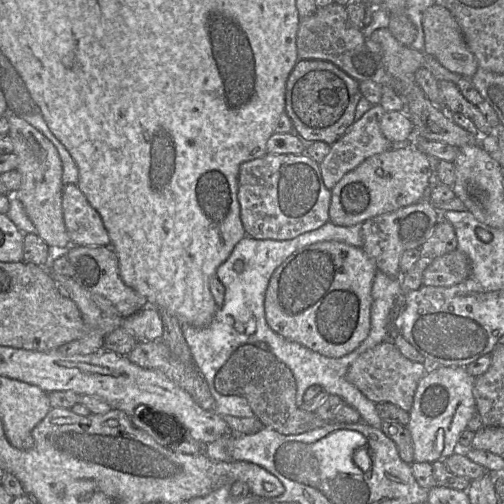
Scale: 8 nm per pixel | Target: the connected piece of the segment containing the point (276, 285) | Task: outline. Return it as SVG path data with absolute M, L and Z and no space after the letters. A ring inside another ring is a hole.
M338 241L310 244L292 253L272 274L264 307L269 327L284 338L329 358L353 352L368 337L373 304L372 285L377 268L361 247Z

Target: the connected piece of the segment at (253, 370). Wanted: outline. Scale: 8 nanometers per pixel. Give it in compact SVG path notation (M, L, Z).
M244 344L237 348L214 379L215 389L223 395L244 397L256 418L265 427L290 435L301 434L325 426L333 420L323 420L314 412L305 412L296 403L297 386L289 367L267 349L254 344Z

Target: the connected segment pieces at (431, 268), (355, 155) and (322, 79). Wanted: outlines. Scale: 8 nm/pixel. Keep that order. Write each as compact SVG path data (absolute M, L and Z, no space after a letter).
M459 250L434 259L423 273L424 286L450 287L465 281L471 274L469 258Z
M381 104L374 105L360 119L354 121L337 141L331 144L330 152L319 163L323 182L328 189L332 190L346 173L356 168L367 158L386 151L405 148L411 144L411 141L392 142L385 138L380 128L384 114L385 110Z
M311 71L292 91L293 110L311 128L334 125L349 104L346 83L330 71Z

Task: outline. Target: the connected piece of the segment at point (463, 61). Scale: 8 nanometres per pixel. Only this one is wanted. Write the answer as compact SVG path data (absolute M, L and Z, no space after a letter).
M434 4L423 12L424 50L452 73L471 78L478 62L469 50L462 31L443 6Z

